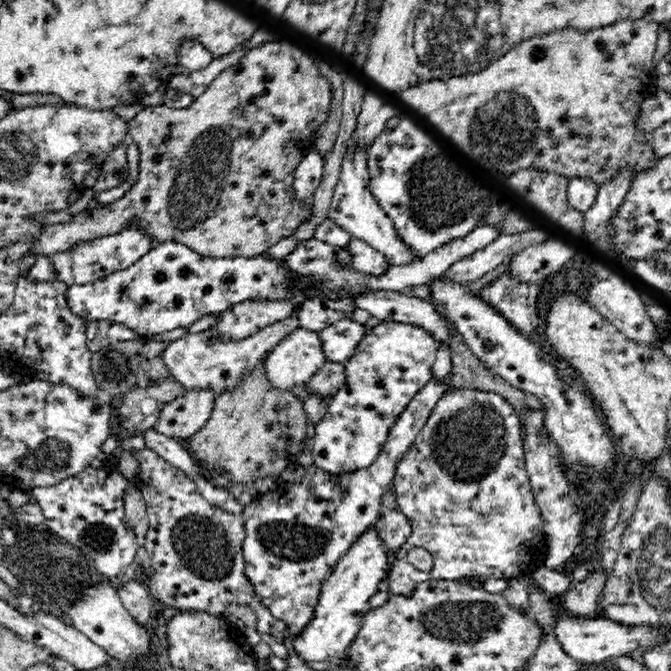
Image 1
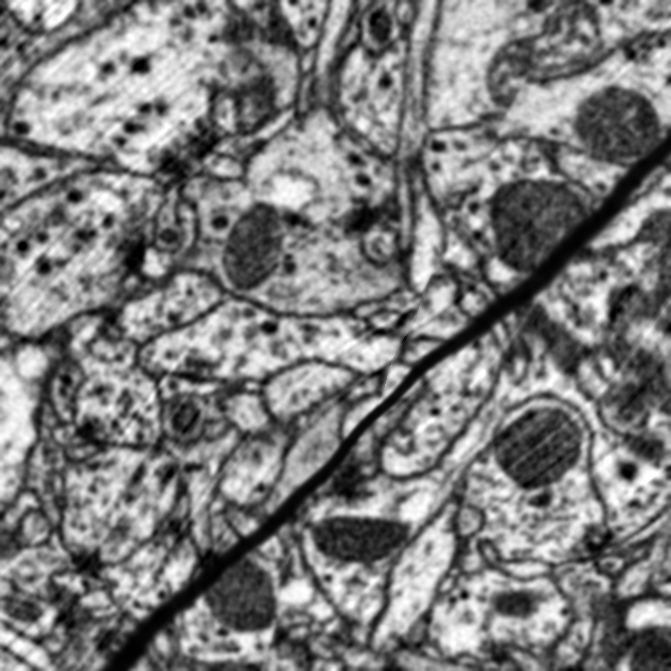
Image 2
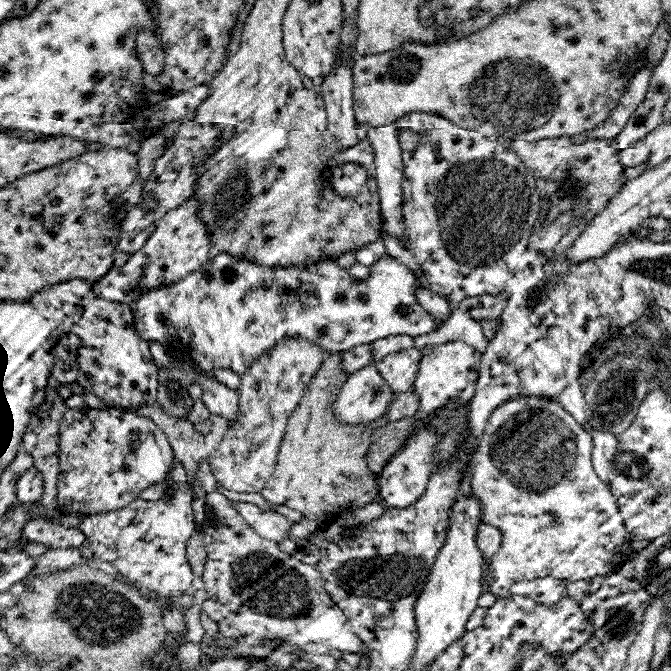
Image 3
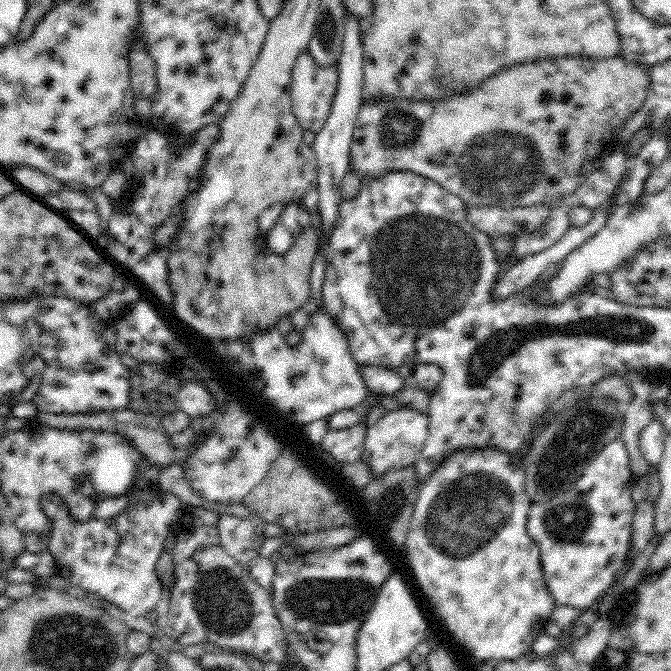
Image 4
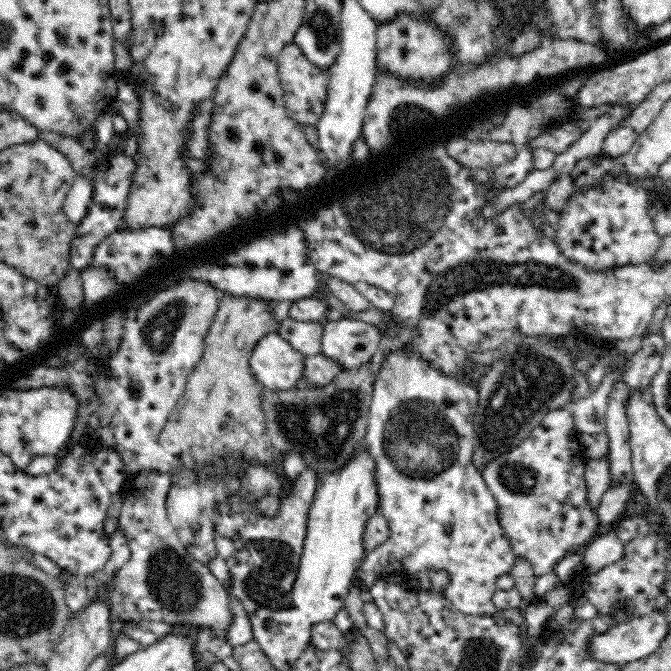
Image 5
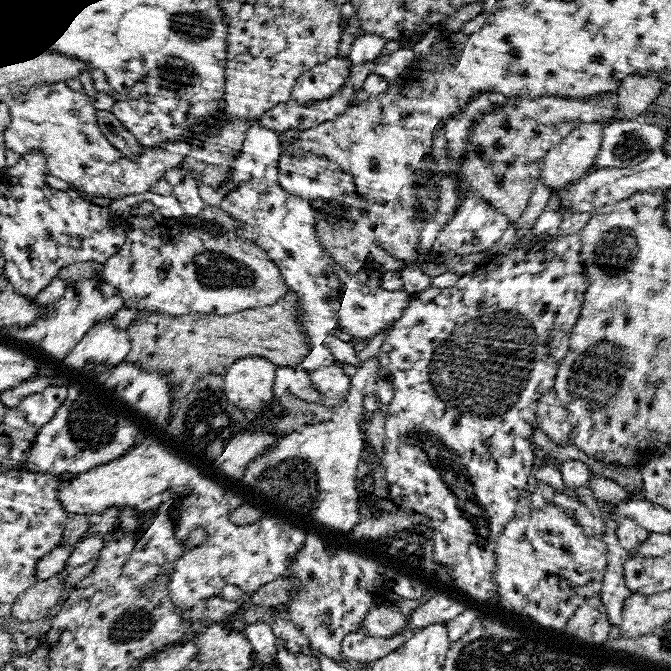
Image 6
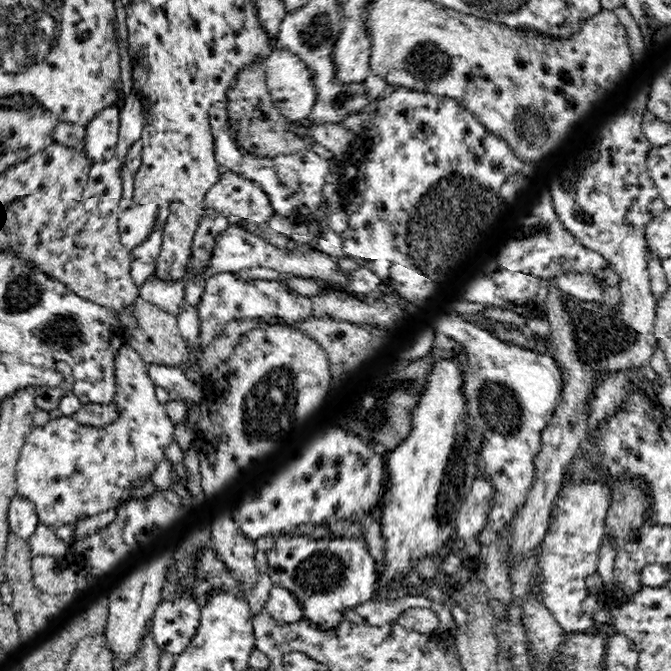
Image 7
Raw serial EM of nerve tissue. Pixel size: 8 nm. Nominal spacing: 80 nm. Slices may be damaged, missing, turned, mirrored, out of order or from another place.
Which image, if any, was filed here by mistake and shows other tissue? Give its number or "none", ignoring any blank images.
none

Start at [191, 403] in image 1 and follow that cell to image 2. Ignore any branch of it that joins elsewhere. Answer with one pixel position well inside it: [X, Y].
[249, 474]

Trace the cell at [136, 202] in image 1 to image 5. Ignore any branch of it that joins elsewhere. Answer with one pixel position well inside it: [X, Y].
[255, 144]

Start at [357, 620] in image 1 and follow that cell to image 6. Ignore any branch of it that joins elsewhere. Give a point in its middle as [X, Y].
[165, 465]

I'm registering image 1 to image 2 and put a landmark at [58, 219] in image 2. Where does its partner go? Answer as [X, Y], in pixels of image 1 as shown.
[6, 158]

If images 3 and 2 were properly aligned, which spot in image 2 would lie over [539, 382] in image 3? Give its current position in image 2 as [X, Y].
[557, 376]

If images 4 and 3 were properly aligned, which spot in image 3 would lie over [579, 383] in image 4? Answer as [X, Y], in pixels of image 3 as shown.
[616, 326]

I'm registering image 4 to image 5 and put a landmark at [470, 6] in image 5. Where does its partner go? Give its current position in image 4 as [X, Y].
[452, 17]

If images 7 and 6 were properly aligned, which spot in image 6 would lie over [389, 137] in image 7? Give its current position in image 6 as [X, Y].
[545, 258]

